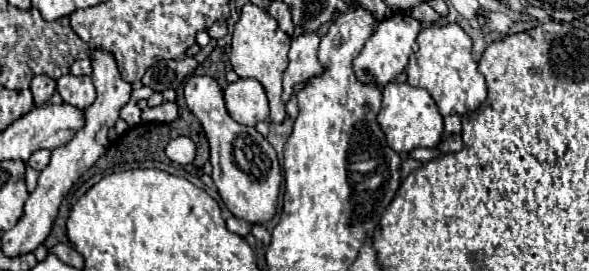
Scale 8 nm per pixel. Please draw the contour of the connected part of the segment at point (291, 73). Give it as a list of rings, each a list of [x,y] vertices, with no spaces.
[[[315,32],[301,34],[291,42],[289,66],[283,72],[283,100],[285,102],[289,100],[293,92],[293,84],[307,80],[309,76],[319,76],[325,72],[325,66],[317,58],[319,42],[321,42],[321,36]]]

